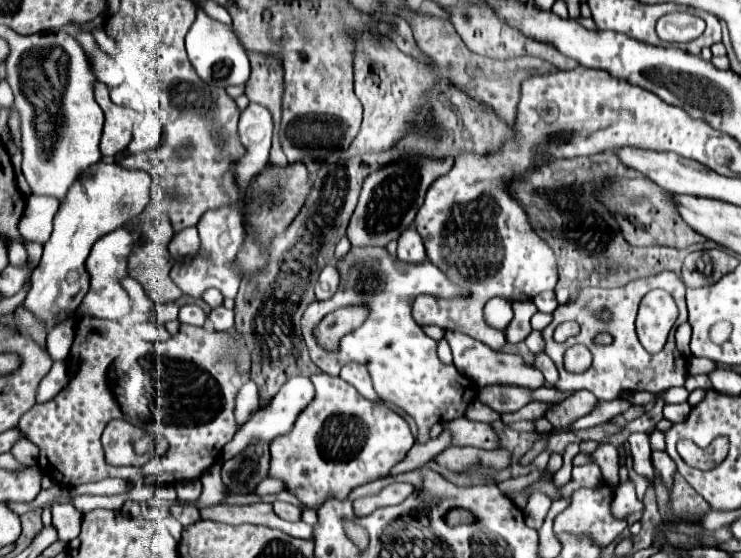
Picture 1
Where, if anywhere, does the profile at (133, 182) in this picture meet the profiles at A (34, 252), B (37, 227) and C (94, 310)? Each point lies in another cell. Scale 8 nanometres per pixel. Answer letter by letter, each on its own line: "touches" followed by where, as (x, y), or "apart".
A: touches (40, 257)
B: touches (52, 224)
C: touches (87, 272)

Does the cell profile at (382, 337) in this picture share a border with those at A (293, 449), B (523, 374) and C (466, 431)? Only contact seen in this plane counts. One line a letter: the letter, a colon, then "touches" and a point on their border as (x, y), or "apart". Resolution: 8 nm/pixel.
A: touches (329, 374)
B: touches (465, 376)
C: touches (453, 419)

